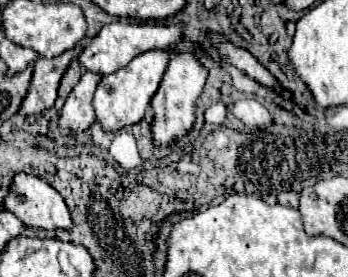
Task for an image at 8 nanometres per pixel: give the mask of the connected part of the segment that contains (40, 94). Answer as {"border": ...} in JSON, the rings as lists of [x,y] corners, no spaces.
{"border":[[[68,50],[64,54],[50,58],[50,60],[38,58],[34,62],[34,74],[32,74],[28,94],[22,100],[18,114],[32,116],[32,114],[40,114],[40,112],[50,110],[56,100],[56,90],[60,86],[60,78],[66,72],[70,60],[76,58],[78,54],[80,54],[80,50]]]}

